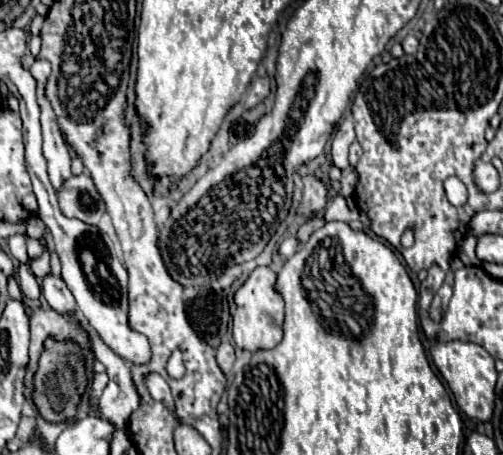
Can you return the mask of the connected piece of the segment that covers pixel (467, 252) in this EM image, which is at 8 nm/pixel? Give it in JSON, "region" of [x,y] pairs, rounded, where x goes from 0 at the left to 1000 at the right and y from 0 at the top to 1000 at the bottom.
{"region":[[[928,516],[920,525],[920,538],[913,547],[913,569],[924,578],[924,582],[956,582],[956,574],[948,569],[944,560],[944,534],[948,534],[948,521],[944,516]]]}

